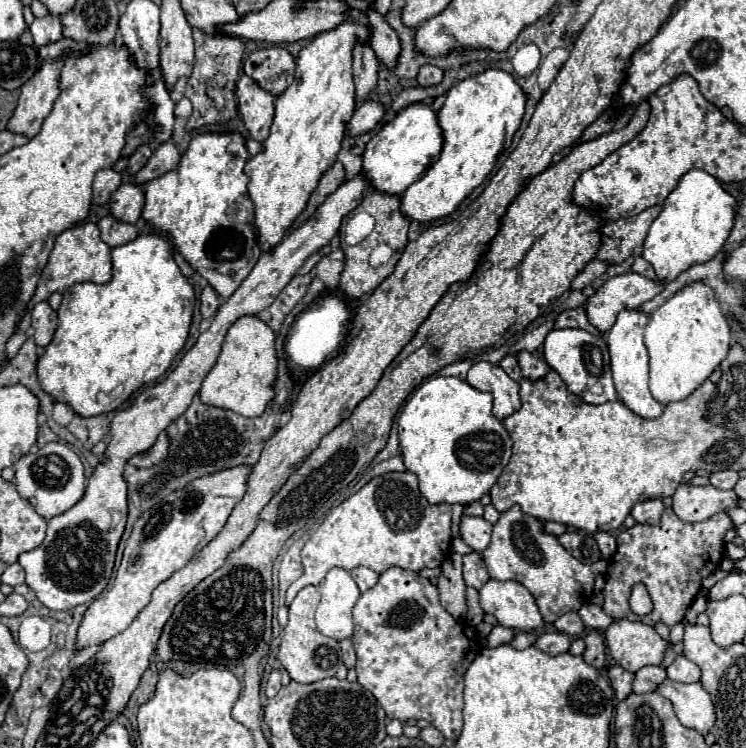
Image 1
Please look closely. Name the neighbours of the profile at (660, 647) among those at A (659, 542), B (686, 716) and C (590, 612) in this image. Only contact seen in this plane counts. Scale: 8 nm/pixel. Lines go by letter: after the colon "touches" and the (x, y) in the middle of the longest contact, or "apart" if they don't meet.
A: touches (635, 620)
B: apart
C: touches (608, 625)

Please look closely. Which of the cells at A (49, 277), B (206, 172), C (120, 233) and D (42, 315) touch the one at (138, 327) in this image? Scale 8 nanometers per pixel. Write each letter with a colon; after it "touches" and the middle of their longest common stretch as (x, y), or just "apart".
A: touches (92, 281)
B: touches (166, 236)
C: touches (127, 242)
D: touches (54, 333)

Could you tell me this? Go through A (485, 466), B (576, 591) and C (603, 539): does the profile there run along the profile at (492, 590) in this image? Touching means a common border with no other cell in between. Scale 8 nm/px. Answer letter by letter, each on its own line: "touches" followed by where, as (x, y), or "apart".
A: apart
B: touches (527, 591)
C: apart

